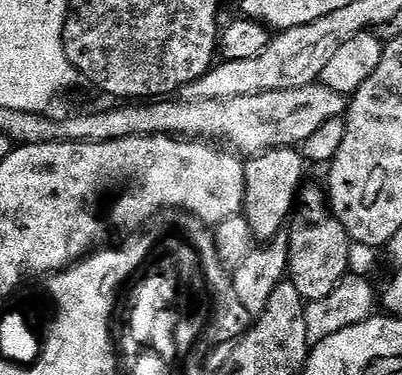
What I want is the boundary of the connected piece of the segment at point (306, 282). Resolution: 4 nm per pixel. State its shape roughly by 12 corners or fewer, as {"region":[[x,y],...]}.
{"region":[[323,187],[299,190],[288,281],[306,303],[331,296],[352,243]]}

